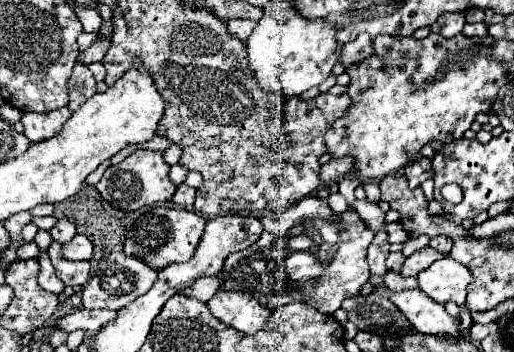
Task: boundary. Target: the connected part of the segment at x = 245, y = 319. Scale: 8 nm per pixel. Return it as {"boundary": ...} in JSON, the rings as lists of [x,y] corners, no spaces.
{"boundary":[[[217,292],[207,306],[221,322],[243,334],[259,332],[271,318],[269,308],[243,292]]]}

